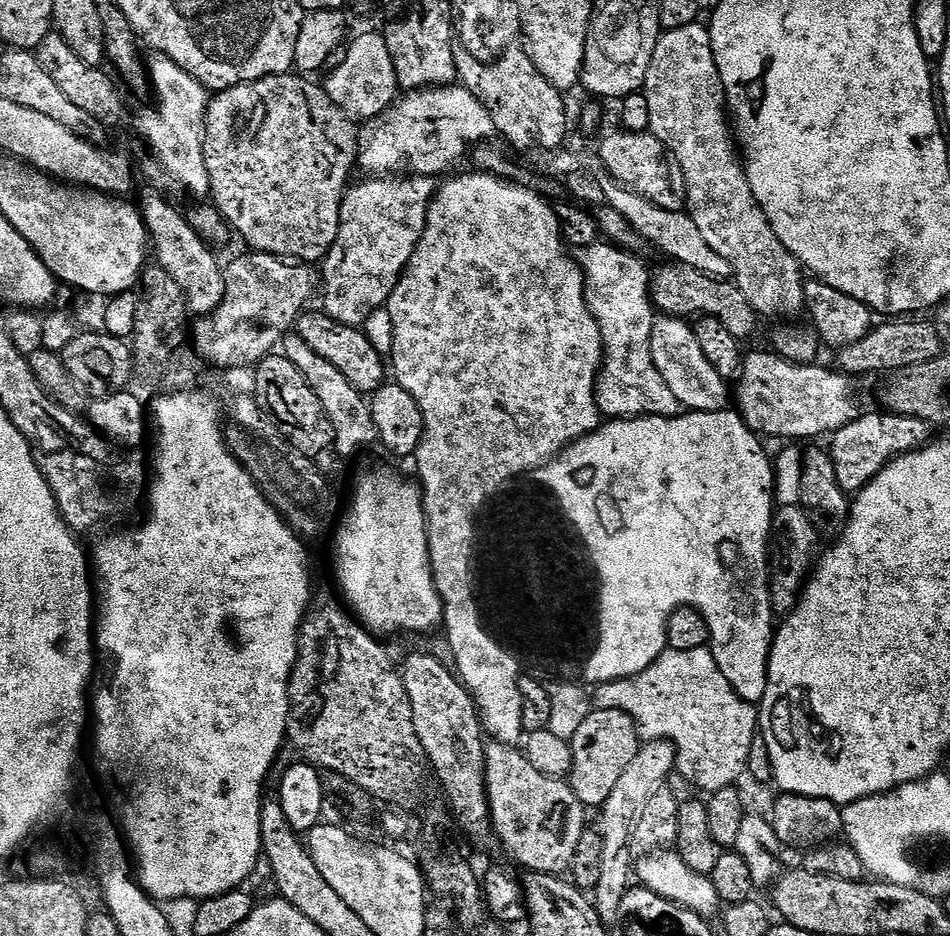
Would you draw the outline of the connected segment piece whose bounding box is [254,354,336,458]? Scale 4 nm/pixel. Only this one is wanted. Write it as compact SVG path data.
M282 354L265 356L255 365L256 392L254 399L262 414L278 426L281 434L301 456L319 458L324 451L331 449L336 443L336 427L330 422L326 410L322 410L322 402L318 402L318 394L310 390L310 382L302 378L302 370L294 366Z

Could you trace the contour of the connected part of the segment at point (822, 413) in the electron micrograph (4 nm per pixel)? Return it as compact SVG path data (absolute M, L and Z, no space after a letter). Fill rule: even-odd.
M775 351L748 352L734 388L740 417L750 431L761 437L781 436L784 442L800 442L811 436L824 436L856 419L856 388L853 377L843 371L816 368L815 363L792 364Z

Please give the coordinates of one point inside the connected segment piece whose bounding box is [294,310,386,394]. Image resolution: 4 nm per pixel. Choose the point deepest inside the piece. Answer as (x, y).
(349, 349)

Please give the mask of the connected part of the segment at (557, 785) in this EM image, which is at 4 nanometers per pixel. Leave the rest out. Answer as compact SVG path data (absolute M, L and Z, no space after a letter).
M495 742L486 748L486 781L495 835L512 851L513 858L525 864L528 872L565 875L574 862L579 838L588 826L588 810L569 781L534 770L523 751Z

